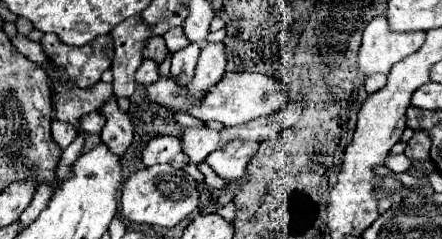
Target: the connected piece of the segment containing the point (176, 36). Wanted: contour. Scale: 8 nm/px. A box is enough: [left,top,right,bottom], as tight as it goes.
[164,27,190,53]

